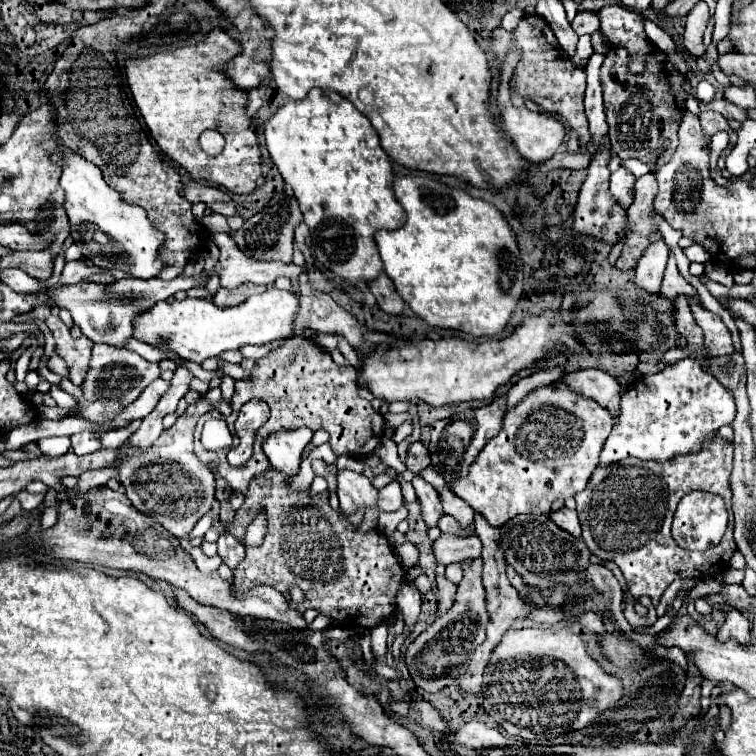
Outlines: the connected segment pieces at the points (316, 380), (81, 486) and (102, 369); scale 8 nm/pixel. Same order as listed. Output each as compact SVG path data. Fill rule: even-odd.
M297 337L299 343L285 343L285 347L269 353L267 357L259 359L255 369L253 369L253 381L235 381L235 395L233 395L233 413L231 413L231 419L233 421L241 409L243 403L247 403L249 399L257 397L257 399L263 399L269 409L271 409L271 417L267 419L265 425L259 427L257 431L257 437L255 437L255 451L253 451L253 457L243 465L243 467L231 467L225 459L225 455L219 455L221 459L221 465L219 465L219 475L225 477L229 481L229 485L233 487L233 491L241 491L241 493L247 493L247 485L249 481L263 473L265 469L269 469L269 461L261 449L261 441L267 439L271 433L279 431L279 429L297 429L297 427L309 427L311 431L317 431L317 429L325 429L331 433L331 447L335 451L335 455L361 455L361 457L367 457L375 451L375 447L379 445L381 441L381 435L383 435L383 427L385 427L385 419L371 407L371 403L367 399L361 399L359 397L359 389L357 389L357 371L353 367L339 367L335 365L335 361L331 359L331 355L327 351L323 351L321 347L313 345L309 339L305 337Z
M107 467L103 471L85 471L79 479L77 479L77 485L71 489L71 492L85 493L89 491L91 487L101 487L105 485L111 477L115 477L115 467Z
M95 345L93 355L91 355L91 367L87 373L83 387L83 399L79 401L79 409L71 411L71 415L79 415L83 419L89 419L93 423L103 423L115 419L115 415L127 407L131 401L135 401L141 391L159 377L161 369L157 363L145 361L141 355L127 351L127 349L117 349L111 345Z

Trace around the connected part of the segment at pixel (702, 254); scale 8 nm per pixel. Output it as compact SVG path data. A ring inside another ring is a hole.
M691 245L691 247L683 249L683 251L685 251L685 255L687 255L687 259L689 259L689 261L707 263L707 261L711 259L711 253L709 253L709 251L705 251L705 249L703 249L703 247L699 247L699 245Z

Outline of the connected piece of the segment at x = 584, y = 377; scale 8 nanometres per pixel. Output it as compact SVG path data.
M581 369L577 373L565 375L567 385L579 391L585 397L593 397L601 407L611 411L611 417L617 419L619 415L619 401L621 401L621 387L617 379L601 369Z

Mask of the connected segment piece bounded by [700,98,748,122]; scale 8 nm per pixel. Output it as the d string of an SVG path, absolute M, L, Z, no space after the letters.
M724 98L719 100L713 100L707 104L700 102L700 111L704 112L707 110L719 112L728 119L735 119L739 122L743 122L748 117L747 112L744 109L741 109L736 105L733 105Z

